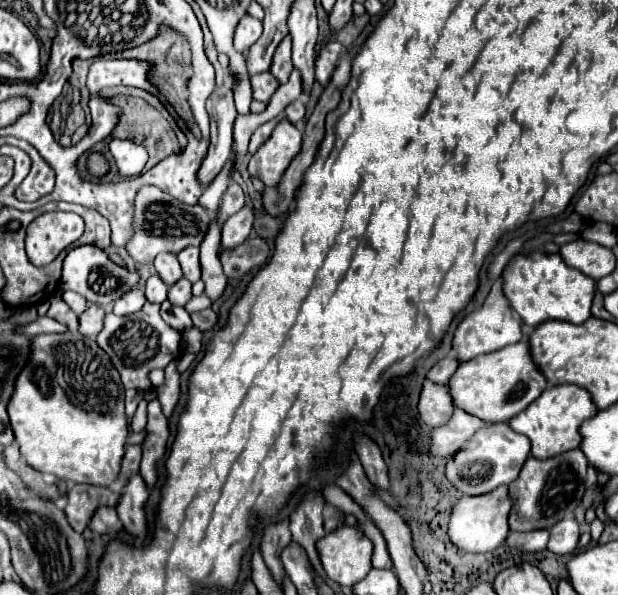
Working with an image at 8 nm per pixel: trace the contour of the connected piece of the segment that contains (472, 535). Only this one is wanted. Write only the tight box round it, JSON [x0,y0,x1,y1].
[449,487,511,553]

